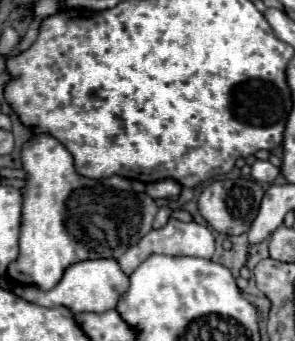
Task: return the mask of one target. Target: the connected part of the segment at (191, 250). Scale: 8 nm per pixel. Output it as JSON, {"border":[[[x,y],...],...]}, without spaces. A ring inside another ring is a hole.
{"border":[[[170,218],[166,226],[158,228],[158,230],[150,230],[150,234],[146,234],[138,246],[130,246],[130,250],[126,250],[126,254],[122,254],[122,258],[118,258],[120,268],[126,274],[132,274],[150,254],[168,254],[168,256],[198,256],[198,258],[206,258],[210,260],[214,254],[214,236],[212,232],[196,222],[180,222],[176,218]]]}

